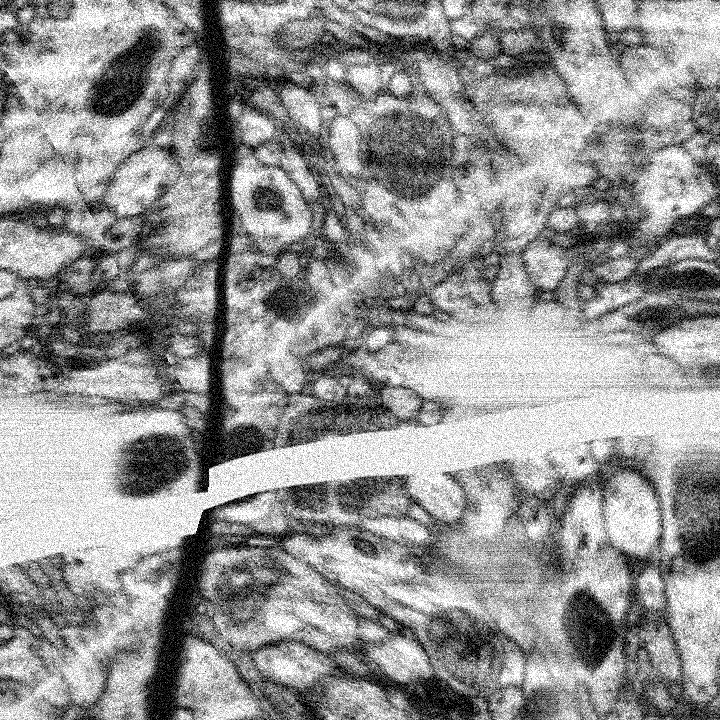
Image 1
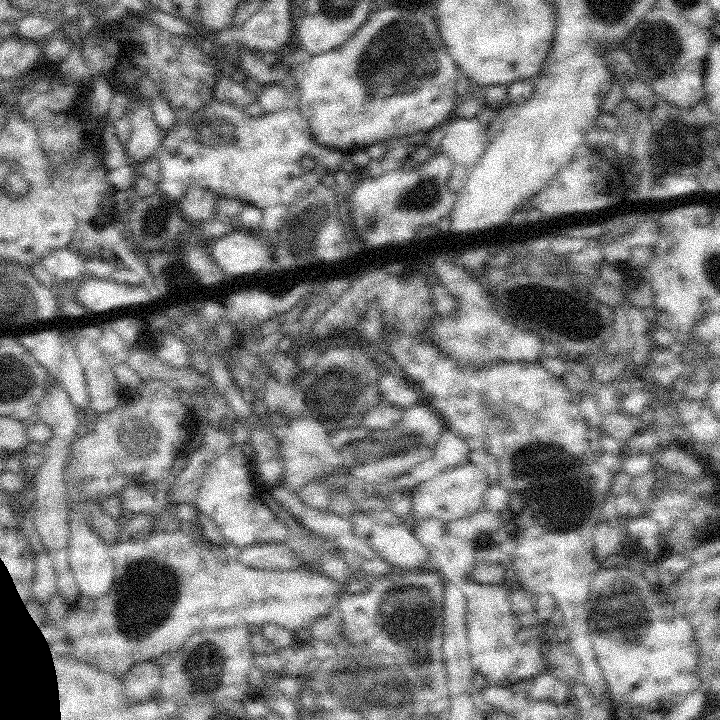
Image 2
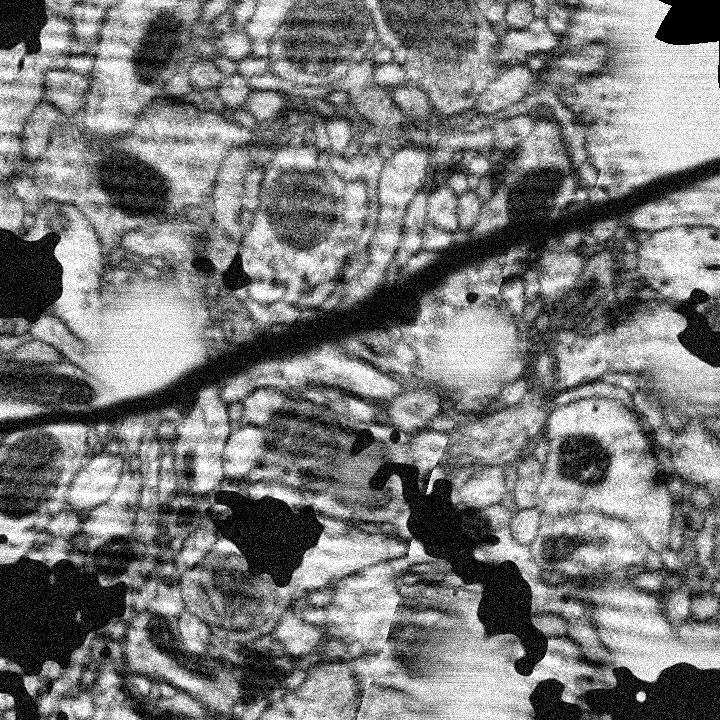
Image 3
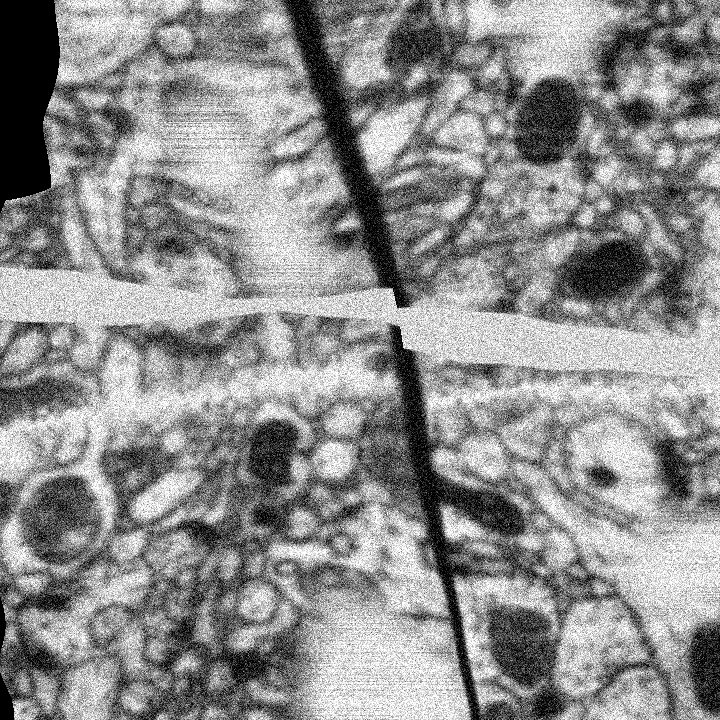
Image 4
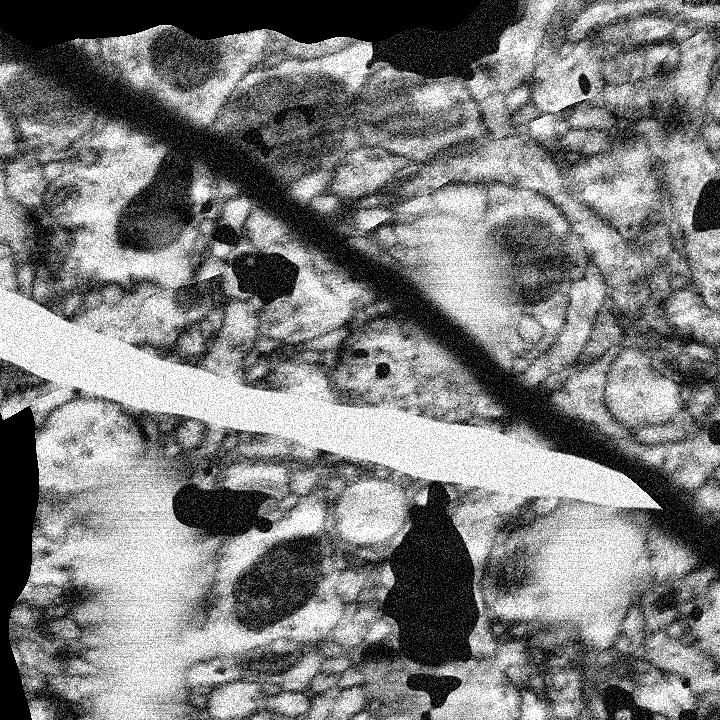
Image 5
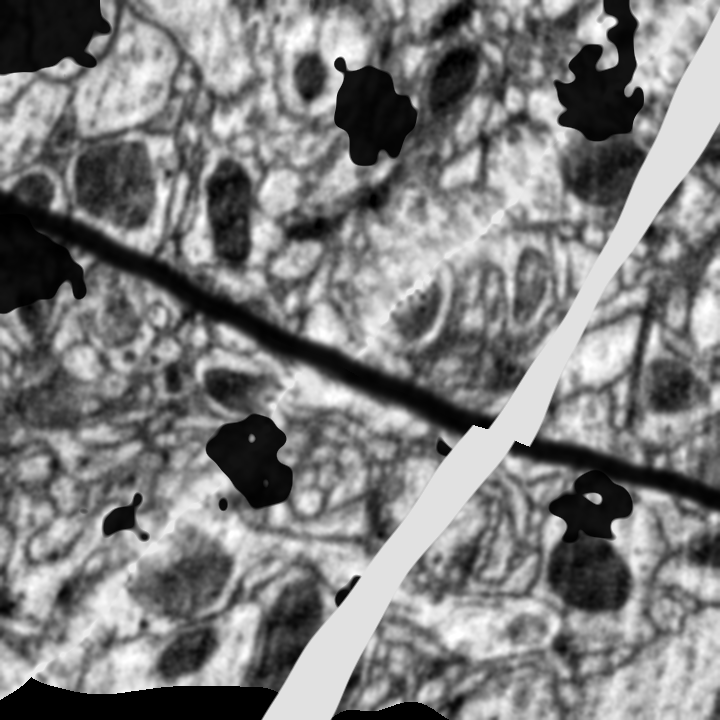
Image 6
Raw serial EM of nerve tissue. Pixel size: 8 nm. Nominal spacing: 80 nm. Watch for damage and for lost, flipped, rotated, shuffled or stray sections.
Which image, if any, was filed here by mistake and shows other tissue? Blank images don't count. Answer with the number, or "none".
none

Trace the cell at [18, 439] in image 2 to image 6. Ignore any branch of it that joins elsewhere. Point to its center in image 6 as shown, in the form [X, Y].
[372, 695]

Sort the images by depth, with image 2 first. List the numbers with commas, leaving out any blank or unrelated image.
2, 4, 6, 3, 1, 5

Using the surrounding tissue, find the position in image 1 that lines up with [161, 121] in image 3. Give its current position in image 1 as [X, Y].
[548, 86]

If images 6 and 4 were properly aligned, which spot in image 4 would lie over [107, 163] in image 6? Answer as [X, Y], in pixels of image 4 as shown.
[531, 652]

